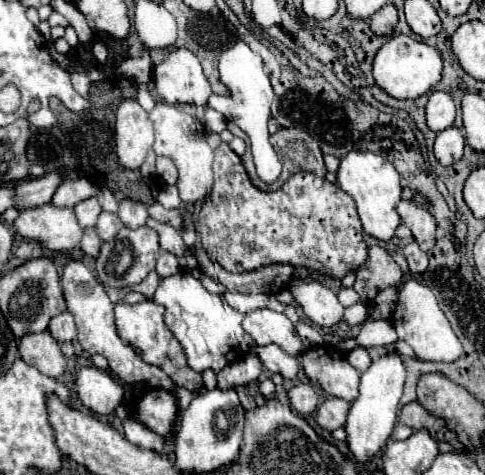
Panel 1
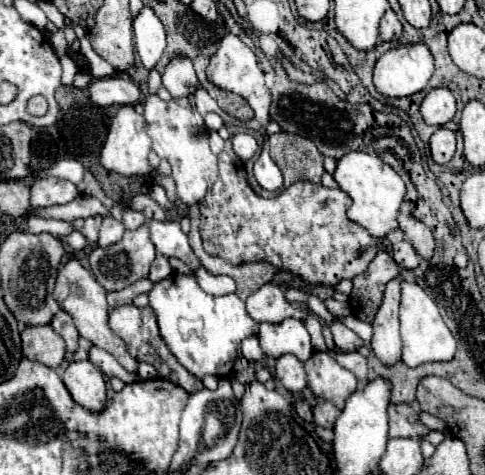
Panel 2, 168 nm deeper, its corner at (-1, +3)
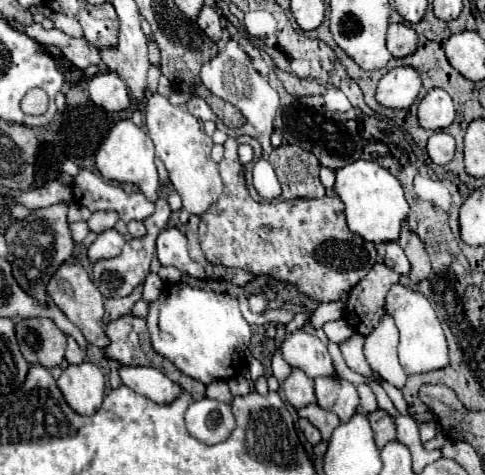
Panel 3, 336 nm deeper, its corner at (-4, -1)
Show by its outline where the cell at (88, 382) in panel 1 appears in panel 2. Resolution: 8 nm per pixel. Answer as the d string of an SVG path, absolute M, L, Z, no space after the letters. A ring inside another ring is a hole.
M90 360L70 362L62 374L62 382L76 404L86 410L100 412L106 406L106 380L100 368Z

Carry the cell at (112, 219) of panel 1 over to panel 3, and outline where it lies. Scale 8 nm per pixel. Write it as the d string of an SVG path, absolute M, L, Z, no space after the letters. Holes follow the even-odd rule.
M105 230L97 236L97 240L87 248L87 254L89 254L89 260L95 262L95 260L101 260L101 258L115 258L119 256L121 248L125 244L125 238L115 230Z

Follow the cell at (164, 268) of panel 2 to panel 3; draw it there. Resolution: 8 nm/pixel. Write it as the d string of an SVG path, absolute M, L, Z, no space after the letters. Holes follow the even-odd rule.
M151 272L151 274L147 276L145 284L143 284L143 300L147 300L147 302L157 300L159 294L161 294L161 290L163 290L163 280L159 278L159 274Z

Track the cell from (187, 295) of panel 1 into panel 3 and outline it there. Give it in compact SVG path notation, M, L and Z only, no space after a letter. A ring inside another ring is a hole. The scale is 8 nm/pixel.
M175 282L163 288L161 296L151 302L147 328L153 348L169 358L183 374L211 384L213 380L229 380L239 368L239 352L251 342L253 330L239 310L237 298L229 294L191 288L185 282Z

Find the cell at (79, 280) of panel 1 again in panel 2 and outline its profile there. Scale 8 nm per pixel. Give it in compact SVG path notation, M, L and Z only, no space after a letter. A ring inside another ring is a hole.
M68 260L60 272L58 272L58 278L56 278L56 288L54 288L54 300L62 306L62 310L66 310L80 336L88 338L94 346L98 348L104 348L106 352L110 352L126 370L130 372L136 372L136 366L138 366L138 360L132 358L126 350L126 344L110 330L108 326L108 306L106 306L106 290L96 282L96 278L78 262L78 260Z

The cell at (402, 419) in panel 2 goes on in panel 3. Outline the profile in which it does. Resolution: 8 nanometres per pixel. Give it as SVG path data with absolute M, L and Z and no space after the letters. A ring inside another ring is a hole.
M379 408L369 414L369 420L371 420L371 426L375 428L375 442L379 444L379 448L383 448L391 440L397 440L397 424L391 414Z

